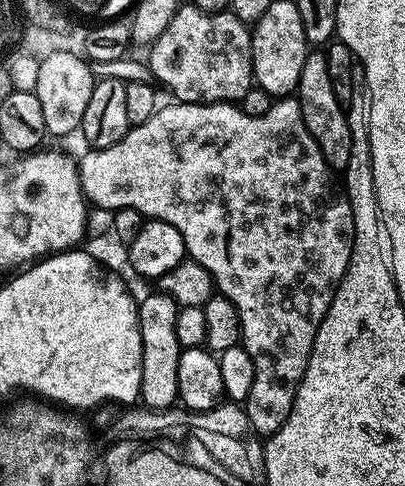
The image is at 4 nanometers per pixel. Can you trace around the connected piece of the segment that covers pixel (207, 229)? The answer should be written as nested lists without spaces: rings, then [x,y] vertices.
[[[287,96],[277,99],[272,104],[272,108],[264,112],[264,116],[248,116],[248,112],[244,112],[241,105],[233,102],[174,100],[171,103],[171,106],[159,105],[158,111],[147,122],[139,126],[131,126],[130,131],[116,144],[99,150],[87,149],[85,151],[87,154],[77,159],[82,191],[85,192],[87,203],[91,207],[99,206],[107,212],[135,209],[142,214],[143,219],[167,222],[180,232],[186,245],[189,261],[200,264],[210,273],[215,291],[230,300],[240,316],[240,332],[242,333],[240,344],[248,352],[248,356],[252,356],[254,365],[252,392],[248,392],[244,409],[254,433],[259,436],[269,436],[281,428],[284,420],[288,420],[288,412],[292,412],[298,385],[302,382],[304,372],[308,368],[308,360],[312,356],[312,344],[316,340],[316,332],[332,304],[336,288],[350,263],[354,243],[352,204],[348,200],[345,185],[340,181],[339,175],[324,158],[324,152],[320,152],[320,144],[316,144],[312,132],[308,132],[308,124],[304,124],[304,116],[300,112],[297,97]]]

